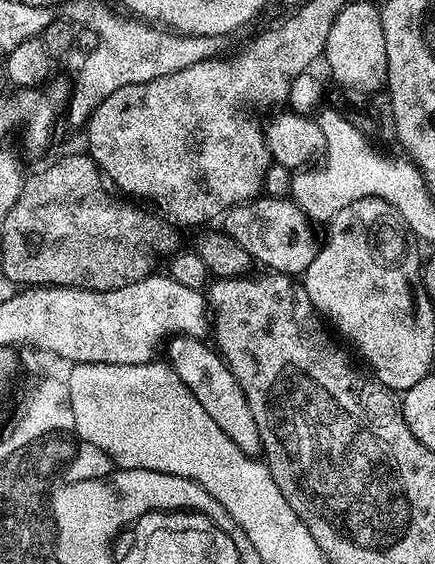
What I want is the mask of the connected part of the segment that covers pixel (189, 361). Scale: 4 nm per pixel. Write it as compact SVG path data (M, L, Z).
M178 334L169 337L166 342L168 346L167 365L172 367L172 371L194 392L194 400L206 408L206 413L210 415L210 420L242 448L242 452L256 456L261 453L262 447L258 436L258 424L254 420L254 412L250 412L250 400L246 400L246 392L242 392L242 384L234 380L234 372L225 364L224 359L211 345L208 346L199 337L190 334Z

